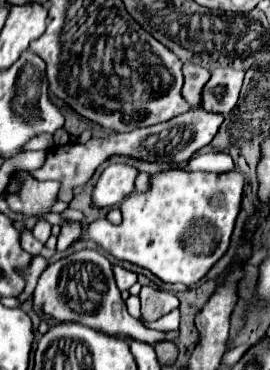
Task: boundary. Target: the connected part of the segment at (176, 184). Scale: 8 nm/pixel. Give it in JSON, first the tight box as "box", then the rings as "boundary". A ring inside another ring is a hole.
{"box":[84,167,244,285],"boundary":[[[170,167],[154,173],[150,179],[150,189],[144,193],[132,193],[120,203],[122,223],[112,225],[108,219],[98,219],[92,225],[84,225],[84,235],[92,239],[106,253],[116,259],[130,261],[138,267],[148,269],[164,283],[184,283],[192,285],[200,281],[210,267],[226,253],[230,245],[230,235],[234,229],[236,215],[240,211],[244,179],[238,171],[228,173],[204,173],[204,171],[184,171],[182,167]]]}

